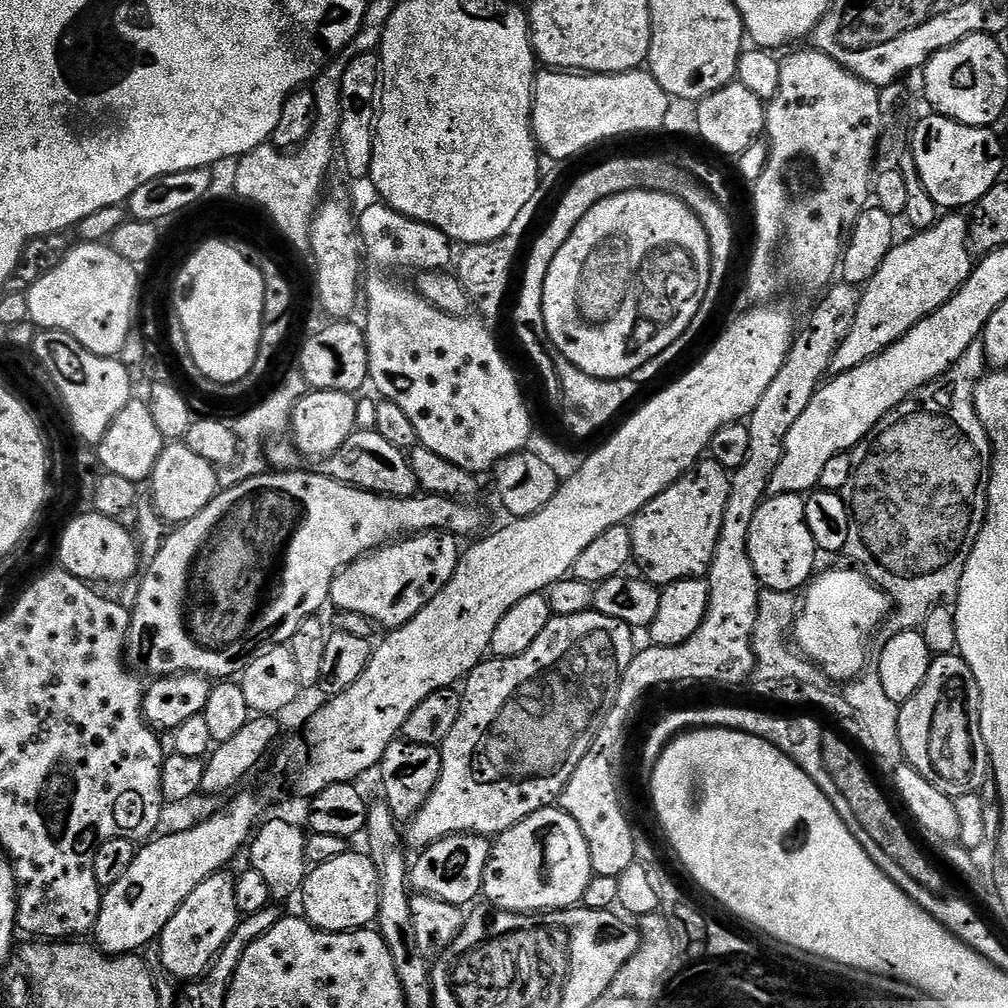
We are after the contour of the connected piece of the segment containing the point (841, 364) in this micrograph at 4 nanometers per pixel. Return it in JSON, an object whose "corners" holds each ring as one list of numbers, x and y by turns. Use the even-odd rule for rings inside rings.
{"corners":[[941,215,932,228,917,231,909,240,901,239,886,254,882,266,867,281,868,285,863,285,856,321,832,359,833,373,848,372,863,360,883,352,895,340,901,340,919,320,941,308,964,285,966,278,970,278,974,267,970,224,960,216,963,215]]}

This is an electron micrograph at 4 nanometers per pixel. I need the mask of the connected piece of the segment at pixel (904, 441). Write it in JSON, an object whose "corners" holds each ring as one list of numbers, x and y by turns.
{"corners":[[977,342,970,346,970,350,966,350,966,354,962,354,962,358,958,358,958,362,954,362,954,366,946,375,940,376,936,380,931,380,926,387,919,388,913,396,908,397,893,412,888,413,886,417,887,424,889,423,888,428,886,424,875,433,874,439,871,441,871,444,873,443,872,449,865,454,864,461,861,464,859,461,855,465,853,483,850,490,850,493,852,492,852,500,850,496,850,515,853,529,857,531,854,530,850,534,846,556,849,556,852,560,859,558,861,538,871,556,883,567,867,569,866,575,888,595,889,601,894,605,894,611,882,625,882,632,885,637,897,636,900,632,911,632,919,629,923,625,926,614,930,614,930,610,951,605,958,593,960,593,964,567,974,550,974,542,982,530,984,519,988,513,988,487,992,477,992,444,988,440,986,430,976,413,977,381,985,375,985,372,984,345]]}

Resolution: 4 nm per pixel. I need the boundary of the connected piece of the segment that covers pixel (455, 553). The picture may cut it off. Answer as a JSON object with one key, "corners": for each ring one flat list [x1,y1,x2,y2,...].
{"corners":[[421,532,407,538,389,542,382,548,368,553,360,560,343,568,334,578,330,604,333,609,342,612,362,614,372,620,373,625,384,627,384,630,401,628,414,614,418,614,448,585,462,555,462,548,457,537,450,532]]}

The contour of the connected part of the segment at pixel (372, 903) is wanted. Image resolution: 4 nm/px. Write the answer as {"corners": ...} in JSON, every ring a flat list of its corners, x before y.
{"corners":[[350,850,338,858,330,858,330,862,322,862,315,865,308,875,304,877,303,896,303,919,314,925,315,928,320,929,321,932,355,932,364,930,375,921,380,909,380,875,368,854,363,851,360,853,356,852,356,850]]}

